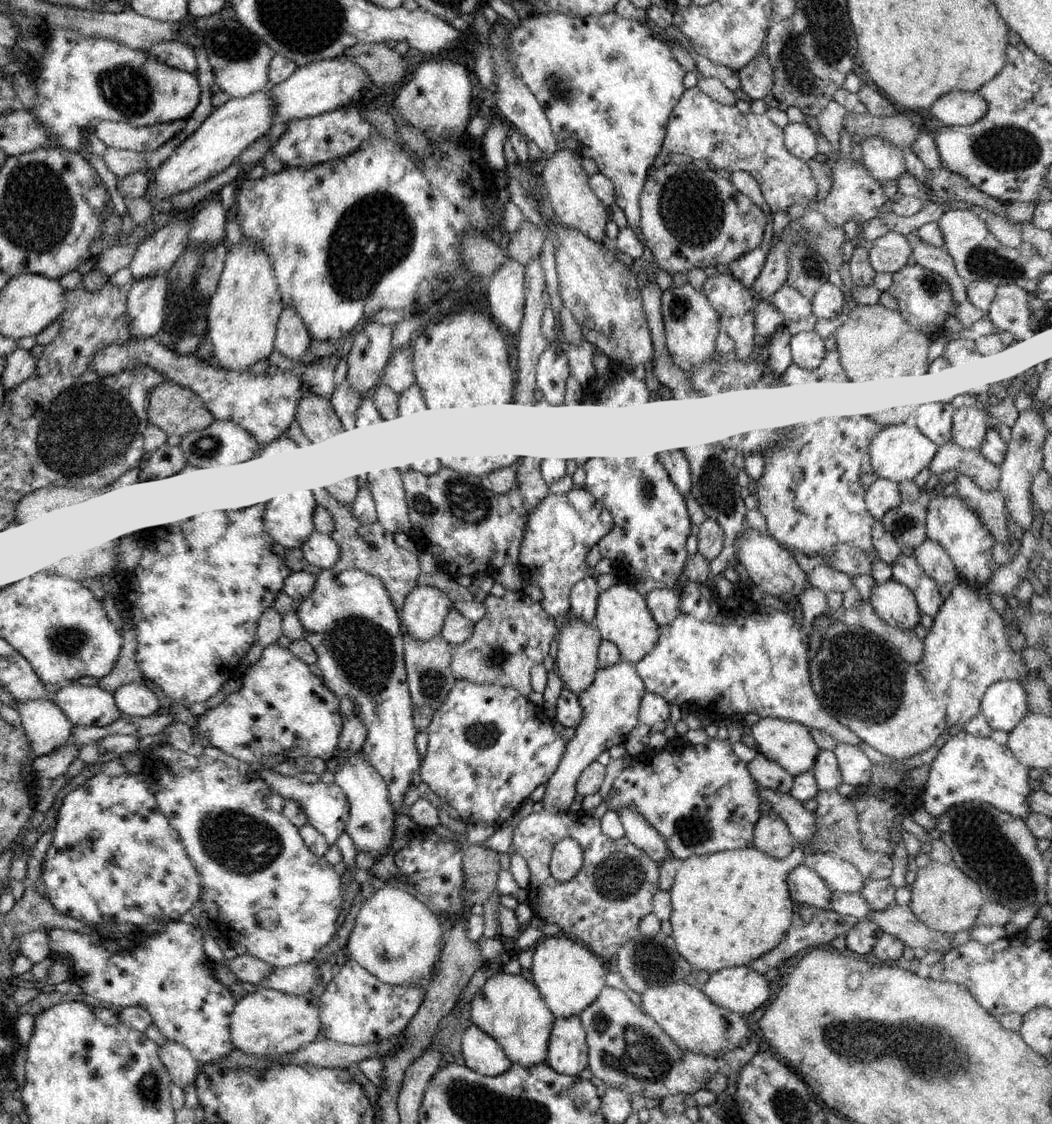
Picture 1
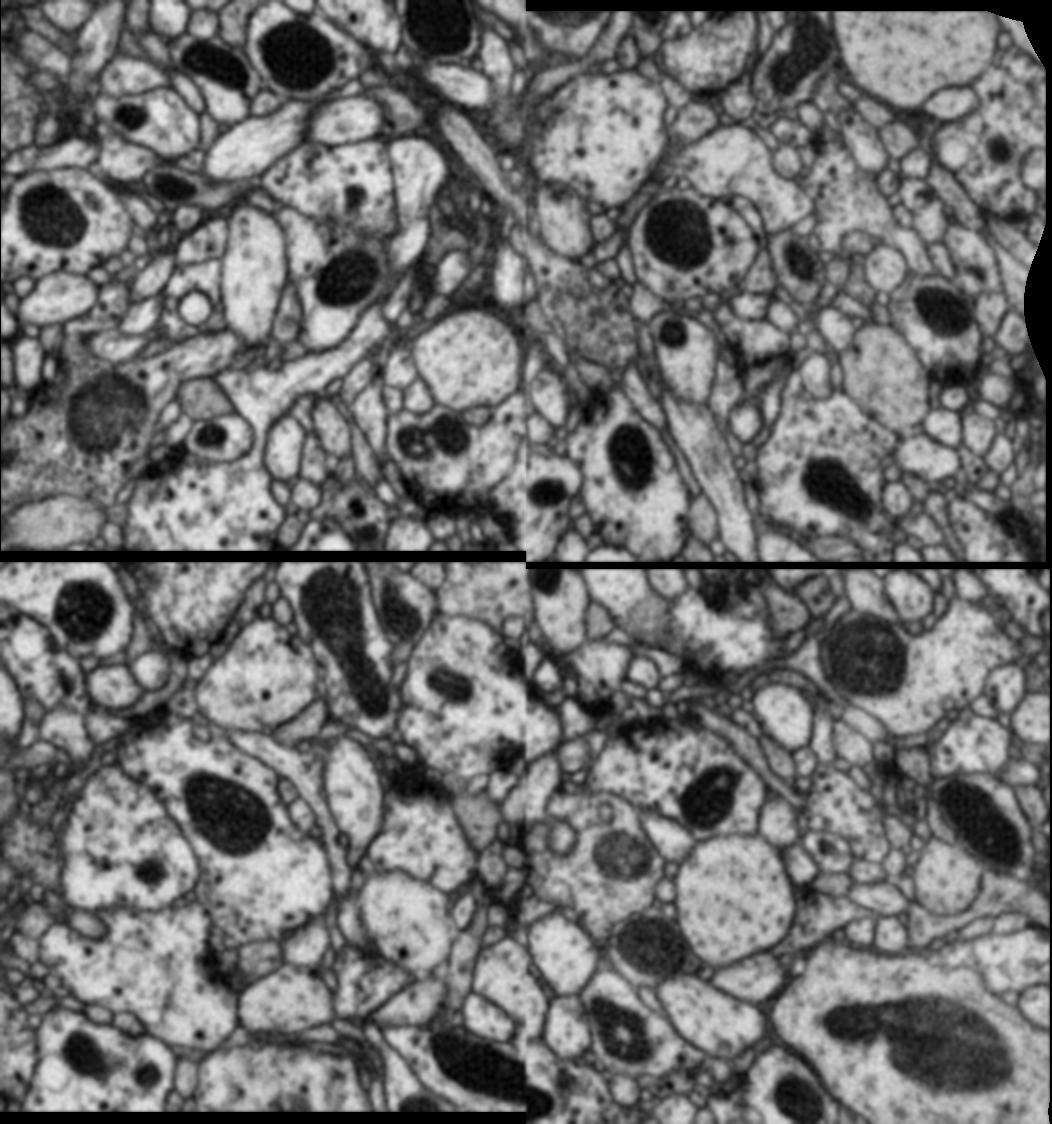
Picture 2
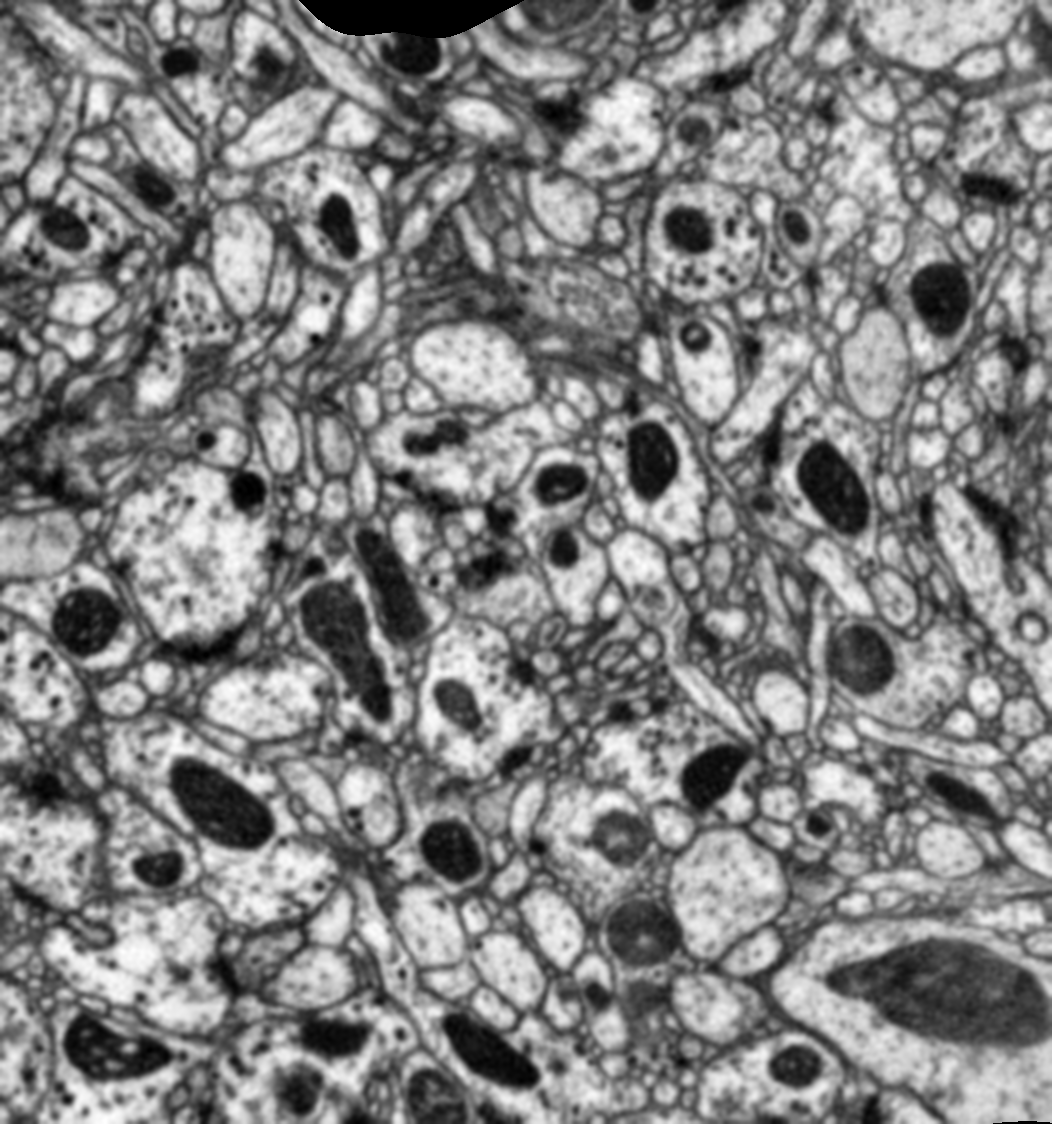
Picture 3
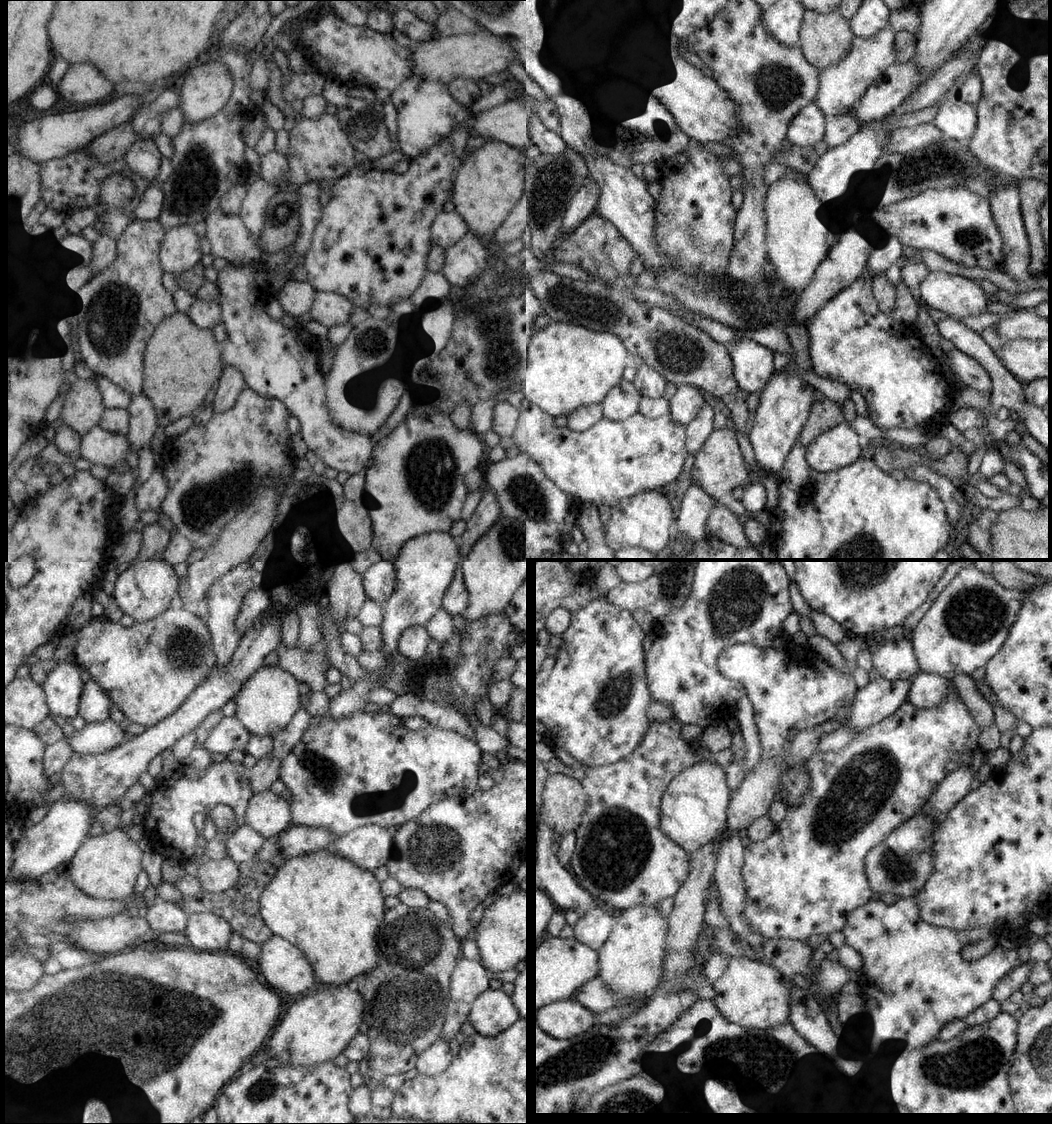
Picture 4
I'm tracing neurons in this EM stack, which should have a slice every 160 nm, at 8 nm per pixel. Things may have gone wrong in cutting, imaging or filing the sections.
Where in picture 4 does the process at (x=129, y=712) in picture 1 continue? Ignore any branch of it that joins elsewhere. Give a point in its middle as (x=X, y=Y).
(x=894, y=661)

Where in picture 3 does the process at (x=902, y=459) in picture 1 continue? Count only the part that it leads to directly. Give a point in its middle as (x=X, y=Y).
(x=923, y=451)

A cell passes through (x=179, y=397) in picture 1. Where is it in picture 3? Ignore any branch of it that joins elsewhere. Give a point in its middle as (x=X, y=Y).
(x=217, y=406)

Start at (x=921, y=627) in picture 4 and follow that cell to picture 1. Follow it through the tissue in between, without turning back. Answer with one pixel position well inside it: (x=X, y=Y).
(x=55, y=623)

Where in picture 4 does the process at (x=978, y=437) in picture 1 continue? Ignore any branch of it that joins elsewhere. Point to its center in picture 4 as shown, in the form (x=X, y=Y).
(x=82, y=409)

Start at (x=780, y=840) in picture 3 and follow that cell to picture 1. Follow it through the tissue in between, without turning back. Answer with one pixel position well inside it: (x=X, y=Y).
(x=806, y=887)

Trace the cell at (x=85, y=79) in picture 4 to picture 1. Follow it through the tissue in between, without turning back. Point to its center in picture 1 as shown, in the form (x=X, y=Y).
(x=960, y=108)

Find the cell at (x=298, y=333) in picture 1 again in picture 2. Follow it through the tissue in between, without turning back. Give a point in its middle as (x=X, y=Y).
(x=287, y=328)

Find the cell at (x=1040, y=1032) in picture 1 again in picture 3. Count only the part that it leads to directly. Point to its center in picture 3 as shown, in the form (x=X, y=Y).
(x=1051, y=944)

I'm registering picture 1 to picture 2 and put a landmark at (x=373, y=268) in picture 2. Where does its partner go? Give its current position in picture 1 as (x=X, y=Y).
(x=373, y=247)

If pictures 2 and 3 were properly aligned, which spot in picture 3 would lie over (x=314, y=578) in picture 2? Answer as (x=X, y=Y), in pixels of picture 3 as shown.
(x=320, y=591)

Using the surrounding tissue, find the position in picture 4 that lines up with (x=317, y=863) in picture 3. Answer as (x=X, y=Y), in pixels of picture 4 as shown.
(x=756, y=868)

